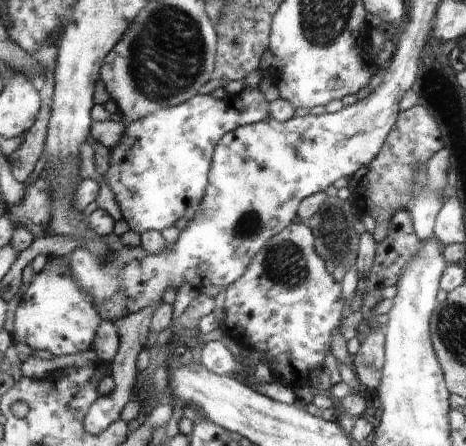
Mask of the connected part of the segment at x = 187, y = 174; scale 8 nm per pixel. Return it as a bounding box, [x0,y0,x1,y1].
[104,86,269,235]

